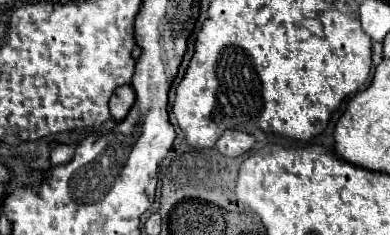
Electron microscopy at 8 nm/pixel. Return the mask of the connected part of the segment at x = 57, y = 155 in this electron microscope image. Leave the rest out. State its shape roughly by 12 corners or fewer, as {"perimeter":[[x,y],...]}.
{"perimeter":[[58,144],[50,153],[52,165],[70,161],[75,147]]}

